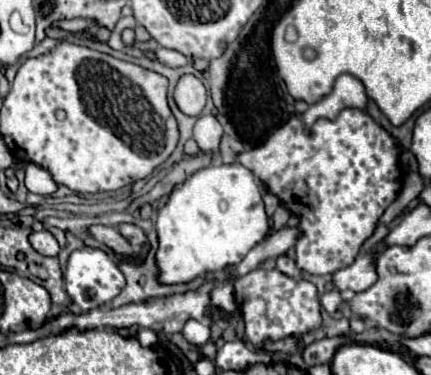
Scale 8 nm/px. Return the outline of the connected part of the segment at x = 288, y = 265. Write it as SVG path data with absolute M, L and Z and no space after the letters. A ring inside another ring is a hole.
M279 256L277 258L277 268L283 272L283 274L287 274L287 276L291 276L291 278L301 278L301 270L295 266L295 262L291 260L291 258L287 258L287 256Z

